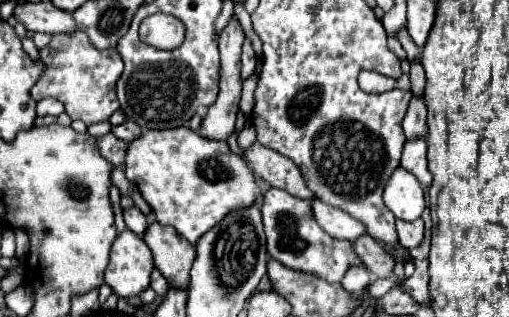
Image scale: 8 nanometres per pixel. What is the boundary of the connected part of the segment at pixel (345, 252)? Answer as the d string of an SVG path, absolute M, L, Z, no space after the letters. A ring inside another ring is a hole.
M270 188L264 194L262 218L264 218L266 240L268 240L268 254L274 260L280 260L282 264L286 264L288 268L314 272L316 276L322 276L324 280L340 282L352 264L362 264L358 256L354 256L354 248L350 242L332 238L318 226L314 216L310 216L308 200L290 196L278 188Z

